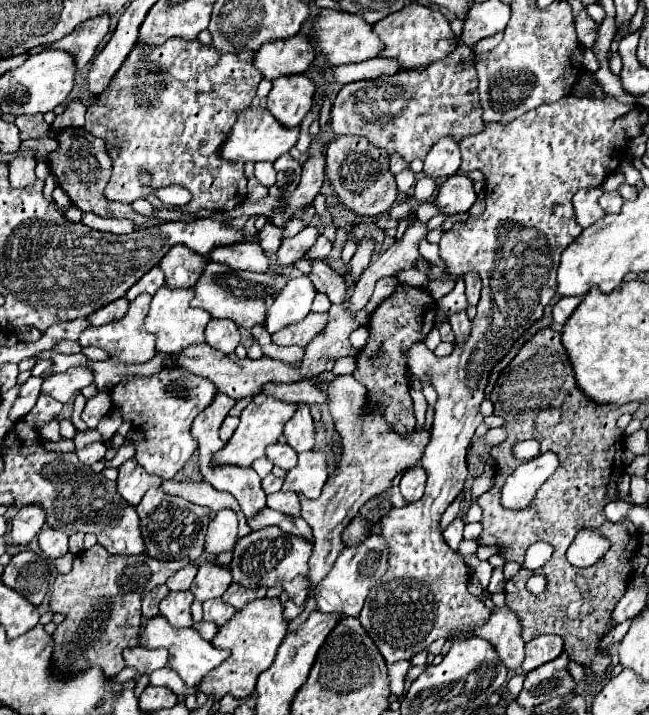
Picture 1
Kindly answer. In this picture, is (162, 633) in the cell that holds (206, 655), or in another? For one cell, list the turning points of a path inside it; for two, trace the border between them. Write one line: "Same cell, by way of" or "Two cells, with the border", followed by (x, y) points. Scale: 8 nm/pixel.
Same cell, by way of (185, 646)

